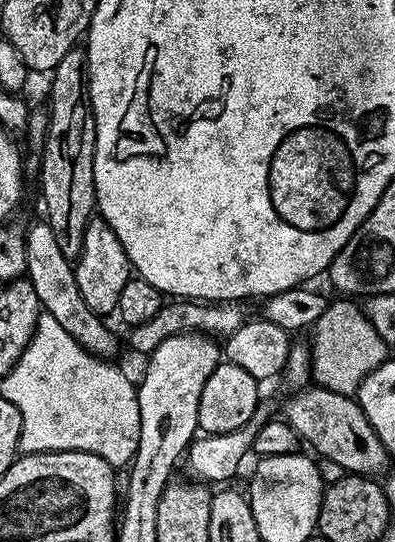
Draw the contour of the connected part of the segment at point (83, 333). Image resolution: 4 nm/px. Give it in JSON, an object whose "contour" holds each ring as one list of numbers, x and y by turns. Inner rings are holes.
{"contour":[[40,220,25,231,27,246,27,268,25,273,35,288,35,296,39,296,44,313,55,316,62,328,67,328,71,336,85,350,106,360,112,359,117,350,117,338,109,331,109,326,102,315,91,312,77,287,75,266,70,259,63,256,59,244,55,241,55,232,51,232,48,221]]}

